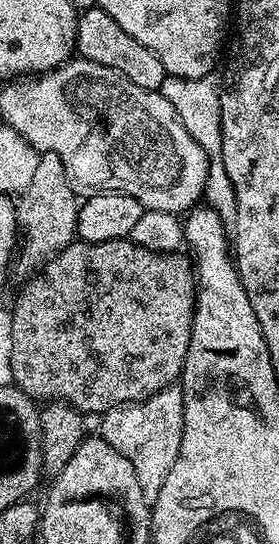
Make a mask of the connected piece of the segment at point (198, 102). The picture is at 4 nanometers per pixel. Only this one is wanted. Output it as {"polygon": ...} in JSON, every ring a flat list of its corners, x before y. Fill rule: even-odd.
{"polygon":[[167,77,164,80,160,91,172,104,180,124,204,148,204,156,208,160,208,176,206,177,206,189,204,191,205,205,210,207,216,216,220,216,222,225,233,227,236,220,236,192,232,188,232,180,228,180,228,168,224,168,222,159,222,113,220,112,220,92,221,85,217,81,213,82,213,77,205,78,172,78]]}

